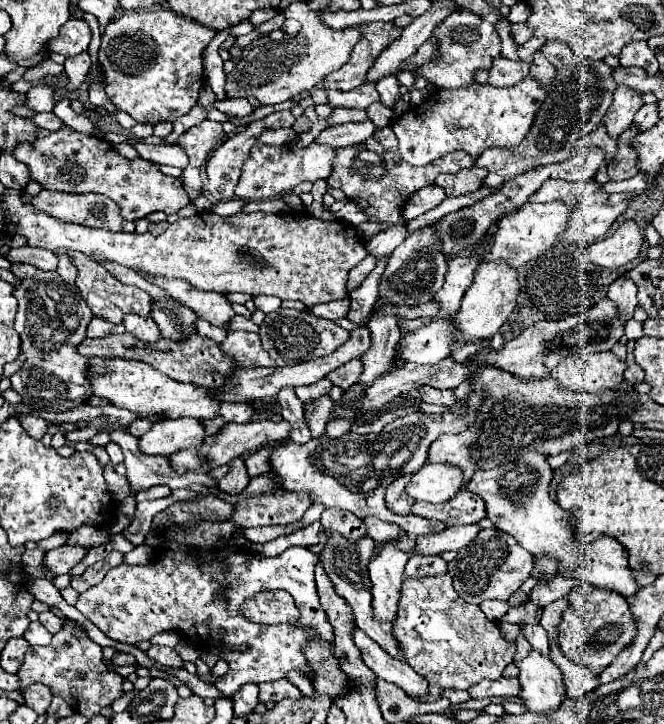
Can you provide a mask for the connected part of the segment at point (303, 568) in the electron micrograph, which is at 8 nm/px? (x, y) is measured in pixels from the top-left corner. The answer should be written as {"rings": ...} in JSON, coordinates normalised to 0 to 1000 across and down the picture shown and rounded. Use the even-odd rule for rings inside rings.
{"rings":[[[268,725],[244,733],[232,772],[220,780],[178,780],[166,786],[154,805],[120,819],[114,841],[163,880],[184,888],[205,891],[235,874],[265,872],[265,866],[292,888],[316,888],[331,899],[331,910],[346,919],[346,927],[322,943],[340,963],[349,963],[373,943],[425,938],[443,924],[470,941],[473,924],[458,905],[458,891],[503,885],[503,866],[497,866],[479,833],[479,819],[473,816],[476,767],[461,756],[437,756],[416,769],[392,769],[377,758],[361,758],[346,764],[337,775],[310,775],[307,767],[322,761],[271,750],[265,747],[268,736]],[[419,814],[443,819],[443,830],[452,841],[446,863],[377,860],[377,855],[364,849],[367,833],[383,827],[386,819]],[[452,822],[458,822],[458,833],[449,827]],[[461,869],[470,869],[473,877],[464,877]],[[367,888],[380,896],[364,905],[349,896]]]}

